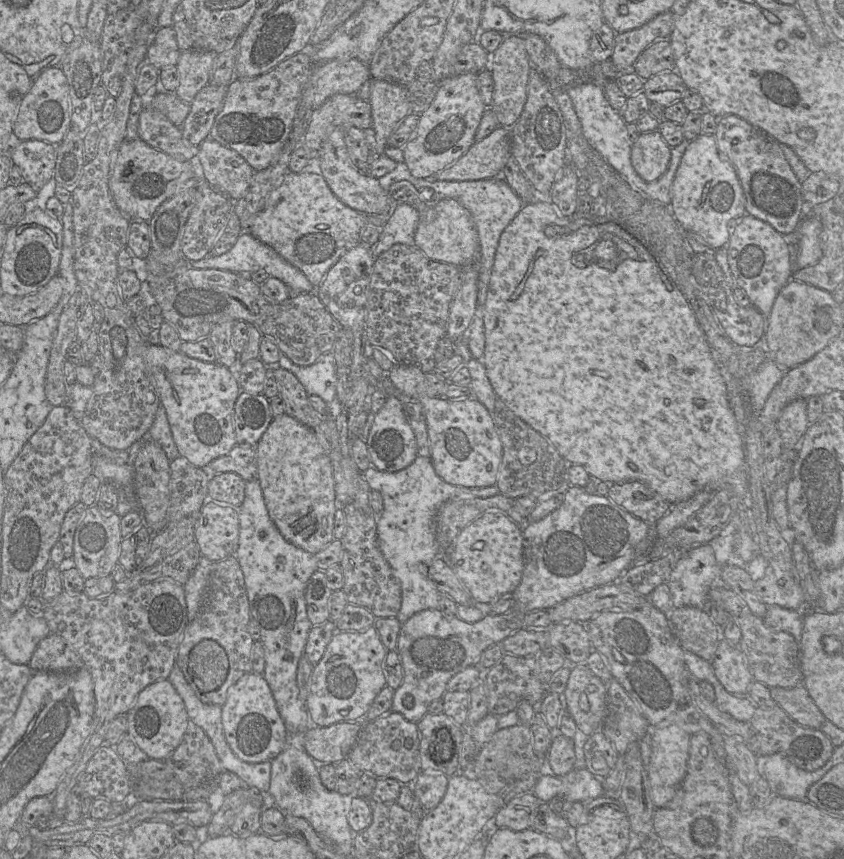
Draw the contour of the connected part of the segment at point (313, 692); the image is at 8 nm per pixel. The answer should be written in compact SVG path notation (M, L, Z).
M375 626L361 631L336 631L310 678L306 708L312 724L326 727L364 719L377 695L387 685L387 654Z

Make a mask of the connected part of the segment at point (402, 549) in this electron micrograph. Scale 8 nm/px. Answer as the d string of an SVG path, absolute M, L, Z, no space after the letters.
M419 455L402 470L387 472L371 466L363 475L370 488L379 491L383 497L383 511L375 514L378 544L401 584L402 606L396 618L404 624L421 611L439 609L440 591L429 578L429 566L443 553L435 527L440 506L450 499L486 498L500 491L496 484L487 487L449 484L436 473L431 457Z

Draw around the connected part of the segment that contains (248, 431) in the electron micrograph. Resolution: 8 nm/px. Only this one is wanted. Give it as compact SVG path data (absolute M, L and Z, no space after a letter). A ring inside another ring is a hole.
M239 393L233 410L236 445L256 445L273 416L263 394Z

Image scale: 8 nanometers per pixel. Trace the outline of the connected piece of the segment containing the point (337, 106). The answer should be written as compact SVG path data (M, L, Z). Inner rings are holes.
M335 94L328 98L320 107L313 110L305 132L302 146L308 159L319 157L322 145L336 128L354 126L359 129L373 127L372 109L368 101L360 100L355 94Z

